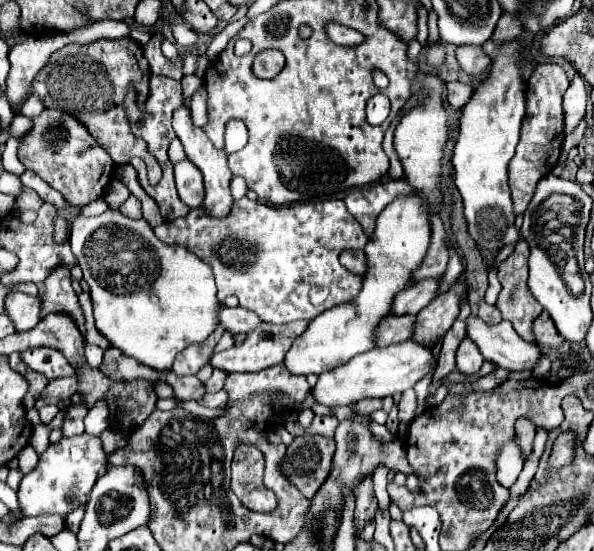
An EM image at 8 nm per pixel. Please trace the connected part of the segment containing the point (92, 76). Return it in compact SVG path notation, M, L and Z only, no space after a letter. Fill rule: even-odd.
M122 37L122 39L98 39L94 43L88 43L88 45L78 45L78 43L72 43L72 45L66 45L62 49L58 49L56 53L50 55L48 63L40 69L40 73L34 77L32 81L32 93L42 101L42 105L46 109L60 109L68 115L72 115L74 119L80 119L86 127L88 127L88 133L108 151L108 155L112 155L112 161L116 165L120 163L128 163L132 157L140 157L144 163L146 163L146 169L148 169L148 179L152 185L156 185L162 177L162 169L160 169L160 163L158 159L148 151L148 143L140 137L136 137L130 127L128 127L128 121L126 121L126 113L122 109L122 99L126 95L126 89L128 85L134 85L136 89L136 101L142 109L148 97L148 63L144 61L144 55L142 55L142 47L132 39L132 37Z

